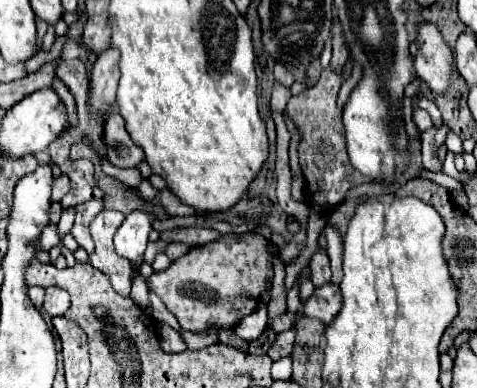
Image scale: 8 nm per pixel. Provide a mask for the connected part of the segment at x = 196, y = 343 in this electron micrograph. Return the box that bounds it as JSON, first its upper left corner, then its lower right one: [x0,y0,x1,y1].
[182,329,218,349]

